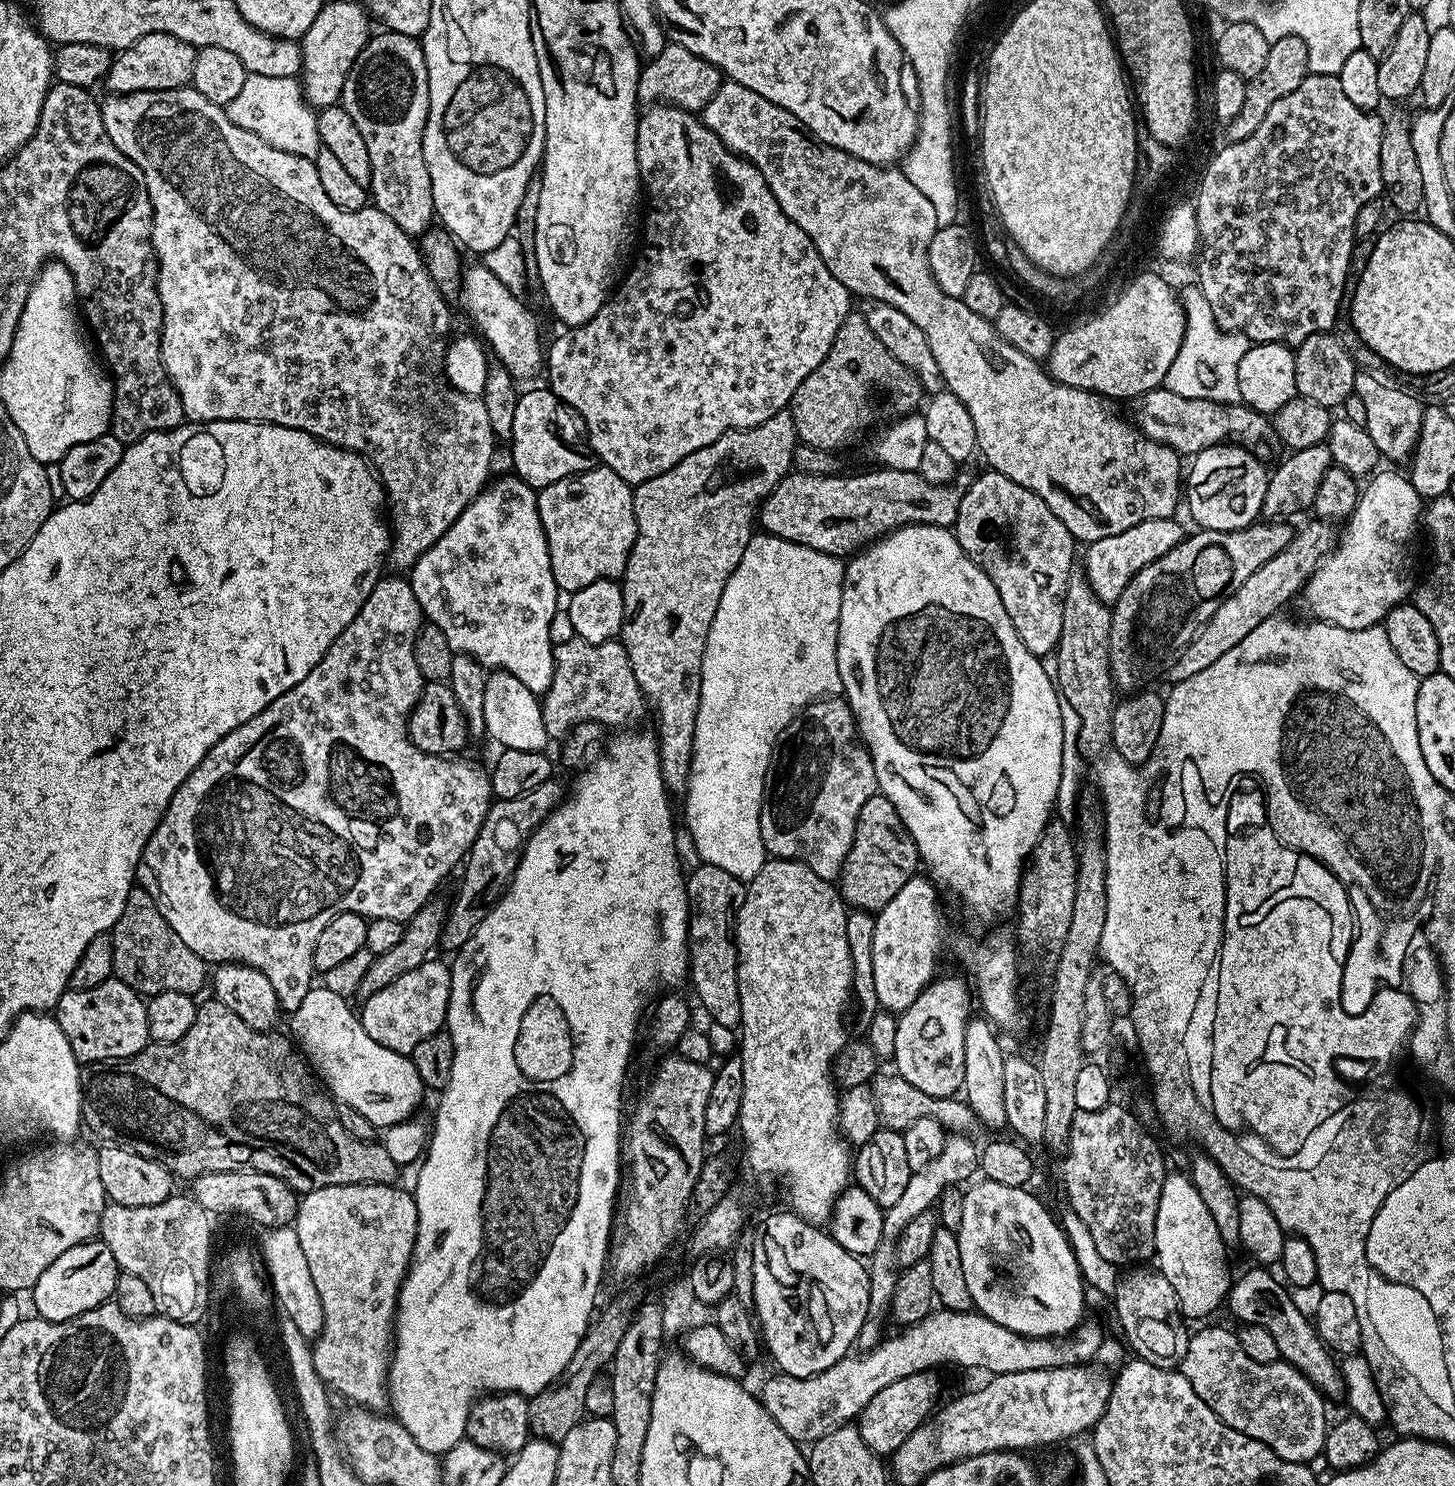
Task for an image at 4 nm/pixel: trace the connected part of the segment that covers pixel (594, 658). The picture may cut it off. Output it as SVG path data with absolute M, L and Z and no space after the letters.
M575 638L555 645L552 657L554 674L540 705L549 737L563 738L573 726L587 720L605 726L624 723L632 726L636 716L642 715L646 709L646 697L634 678L630 658L619 639L591 644Z

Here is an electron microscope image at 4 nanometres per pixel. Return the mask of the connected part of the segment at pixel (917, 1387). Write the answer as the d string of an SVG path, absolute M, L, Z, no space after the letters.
M935 1371L915 1372L906 1378L898 1378L898 1382L890 1382L866 1402L858 1417L858 1427L862 1434L862 1442L870 1446L870 1450L878 1457L891 1457L893 1452L914 1434L937 1411L936 1399L940 1396L940 1380Z

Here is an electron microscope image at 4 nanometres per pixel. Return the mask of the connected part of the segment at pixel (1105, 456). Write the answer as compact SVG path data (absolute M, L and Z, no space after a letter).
M725 79L714 94L714 98L710 98L710 102L702 110L702 119L706 127L714 130L714 134L718 134L718 138L729 150L736 153L737 156L743 156L745 160L749 160L764 175L778 206L782 206L784 213L798 226L802 226L802 230L806 230L810 242L814 242L814 246L818 250L822 262L826 262L830 274L834 274L834 278L838 278L838 282L842 282L842 286L846 286L853 297L886 302L890 306L902 310L902 314L906 314L906 318L911 318L918 326L918 330L922 330L922 334L926 334L926 342L930 342L930 354L934 354L934 362L938 362L943 387L947 391L953 392L958 398L958 402L962 402L962 406L966 406L966 410L970 410L970 419L974 422L976 447L979 455L981 457L984 455L984 460L988 463L985 465L993 472L1006 474L1006 478L1018 482L1018 486L1026 486L1026 490L1038 494L1038 498L1042 498L1042 502L1046 502L1046 506L1050 506L1050 510L1054 510L1058 522L1062 522L1062 526L1066 526L1066 530L1070 530L1073 540L1091 542L1098 538L1122 534L1122 530L1130 530L1134 526L1138 526L1138 522L1150 522L1154 518L1167 520L1177 515L1176 503L1179 500L1181 503L1182 500L1182 468L1180 472L1182 457L1180 453L1171 448L1169 444L1151 440L1145 432L1141 432L1136 427L1135 423L1128 421L1127 424L1112 409L1114 404L1111 399L1099 396L1097 392L1087 392L1081 388L1071 388L1065 384L1059 384L1057 380L1048 375L1042 367L1041 361L1022 354L1022 350L1014 350L1014 346L1010 346L1002 339L996 332L993 321L974 314L974 310L970 310L970 306L966 306L961 297L946 295L938 286L938 282L934 282L930 259L930 242L938 227L934 206L926 199L926 194L922 194L922 190L918 190L918 186L914 186L914 182L910 182L910 178L906 178L903 170L896 166L871 164L854 154L848 154L846 150L838 150L829 144L821 144L819 140L809 135L798 122L798 118L794 118L794 114L782 110L782 106L762 98L762 94L754 94L754 90L730 79Z

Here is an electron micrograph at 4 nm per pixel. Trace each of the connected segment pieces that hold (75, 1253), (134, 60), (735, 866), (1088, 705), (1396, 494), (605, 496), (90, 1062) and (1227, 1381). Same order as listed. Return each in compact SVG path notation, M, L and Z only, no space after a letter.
M93 1238L87 1244L79 1244L62 1258L58 1258L38 1278L38 1282L30 1289L32 1304L36 1307L35 1315L41 1320L62 1322L82 1314L86 1310L94 1310L105 1303L116 1291L118 1269L114 1262L114 1254L110 1254L110 1246Z
M148 34L134 46L121 49L113 57L104 84L113 95L185 87L192 78L196 53L197 49L192 45L177 40L173 35Z
M767 534L753 535L742 554L742 562L730 574L726 586L722 590L722 598L718 602L718 610L714 614L714 622L710 622L710 634L706 638L706 646L702 654L702 690L698 702L698 718L694 722L694 750L692 751L692 769L688 779L688 790L683 793L684 820L692 842L703 863L719 866L728 874L745 882L754 878L768 859L765 844L762 842L760 815L766 791L768 767L772 761L772 751L786 726L813 700L835 696L842 689L842 678L838 674L838 618L842 610L842 590L844 589L845 565L839 559L825 552L783 540Z
M1073 571L1064 595L1062 634L1059 642L1056 643L1054 653L1058 662L1058 670L1054 673L1054 683L1062 699L1070 702L1070 706L1074 706L1074 710L1078 714L1080 719L1078 751L1084 758L1099 757L1109 747L1112 739L1114 685L1112 671L1108 665L1111 621L1111 607L1096 597L1094 590L1085 580L1083 571Z
M1377 471L1361 487L1358 506L1354 506L1352 515L1343 525L1344 533L1339 533L1331 552L1314 570L1314 574L1302 589L1304 608L1311 619L1322 620L1325 624L1342 626L1346 630L1375 628L1383 621L1384 615L1394 606L1405 603L1410 596L1410 584L1404 581L1404 555L1408 552L1408 543L1416 532L1416 524L1422 520L1422 497L1414 490L1412 481L1403 471Z
M597 466L580 472L576 476L567 476L550 486L539 489L536 501L538 514L548 539L550 566L554 582L561 593L571 594L590 586L590 582L616 580L623 577L630 550L636 541L636 519L632 505L633 485L628 484L614 470Z
M115 978L102 982L90 990L64 992L62 998L56 1003L54 1015L58 1026L62 1026L62 1034L66 1034L66 1042L70 1042L70 1050L74 1050L77 1060L88 1066L96 1066L101 1062L113 1060L125 1060L138 1054L150 1042L148 1039L148 1006L145 997Z
M1200 1328L1193 1331L1188 1337L1186 1354L1179 1365L1179 1371L1183 1372L1185 1378L1194 1386L1194 1394L1218 1414L1226 1426L1270 1446L1278 1458L1295 1464L1308 1464L1309 1460L1324 1451L1324 1403L1325 1397L1319 1388L1310 1383L1301 1372L1292 1364L1283 1359L1275 1360L1269 1364L1254 1362L1249 1358L1246 1350L1238 1342L1236 1332L1228 1328Z

